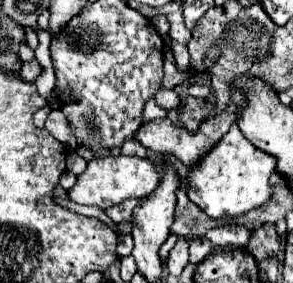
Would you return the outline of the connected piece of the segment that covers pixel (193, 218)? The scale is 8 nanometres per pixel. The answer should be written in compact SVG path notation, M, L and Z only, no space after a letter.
M184 189L176 191L178 195L178 203L176 203L176 213L174 213L174 223L170 227L170 233L184 237L184 239L198 239L204 237L208 229L226 225L226 223L234 223L232 219L208 219L204 215L204 211L200 211L200 207L196 207L188 197Z

